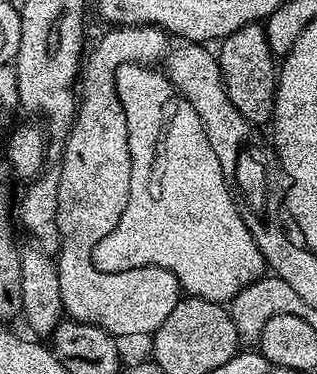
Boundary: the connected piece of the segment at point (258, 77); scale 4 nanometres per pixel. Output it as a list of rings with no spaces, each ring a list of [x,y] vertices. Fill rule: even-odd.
[[[261,22],[244,25],[240,29],[236,29],[236,33],[232,33],[227,39],[221,40],[219,47],[222,48],[217,48],[216,54],[224,81],[224,89],[228,93],[228,101],[232,101],[232,105],[236,105],[240,117],[247,119],[251,125],[269,124],[274,113],[274,90],[278,88],[278,77],[276,74],[276,56],[268,45],[265,26]]]

